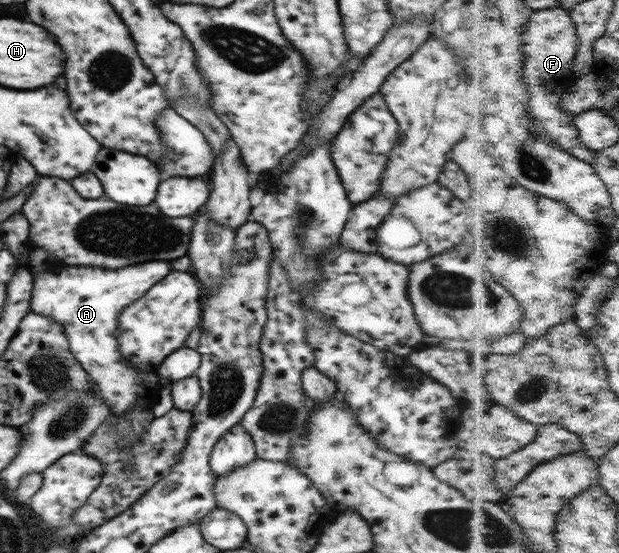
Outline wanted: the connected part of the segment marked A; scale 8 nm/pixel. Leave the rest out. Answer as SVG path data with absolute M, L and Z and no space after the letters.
M149 261L120 269L108 269L101 267L88 266L66 266L57 271L48 270L47 272L33 273L33 288L29 307L30 313L50 317L60 323L64 334L68 338L69 348L72 355L82 364L87 371L90 381L96 387L103 400L110 406L112 415L121 416L127 412L134 404L136 399L147 394L150 389L146 383L140 379L139 369L136 369L120 353L118 340L116 339L118 330L118 316L120 312L142 297L155 283L163 280L171 272L169 261Z

